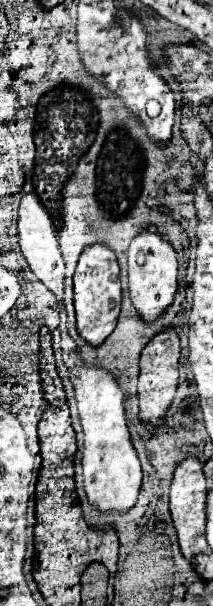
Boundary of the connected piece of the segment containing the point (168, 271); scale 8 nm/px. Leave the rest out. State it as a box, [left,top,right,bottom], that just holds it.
[129,230,177,322]

